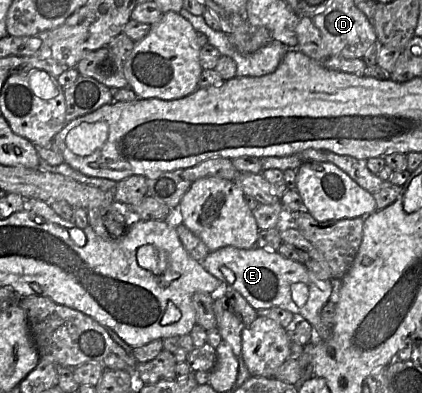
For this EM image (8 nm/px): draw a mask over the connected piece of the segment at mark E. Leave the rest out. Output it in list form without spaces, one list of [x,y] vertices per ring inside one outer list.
[[[232,246],[210,251],[201,264],[212,276],[241,294],[255,310],[281,308],[302,316],[313,327],[311,344],[314,346],[330,337],[331,326],[321,320],[320,311],[330,300],[333,282],[318,280],[303,264],[286,259],[277,251]]]

